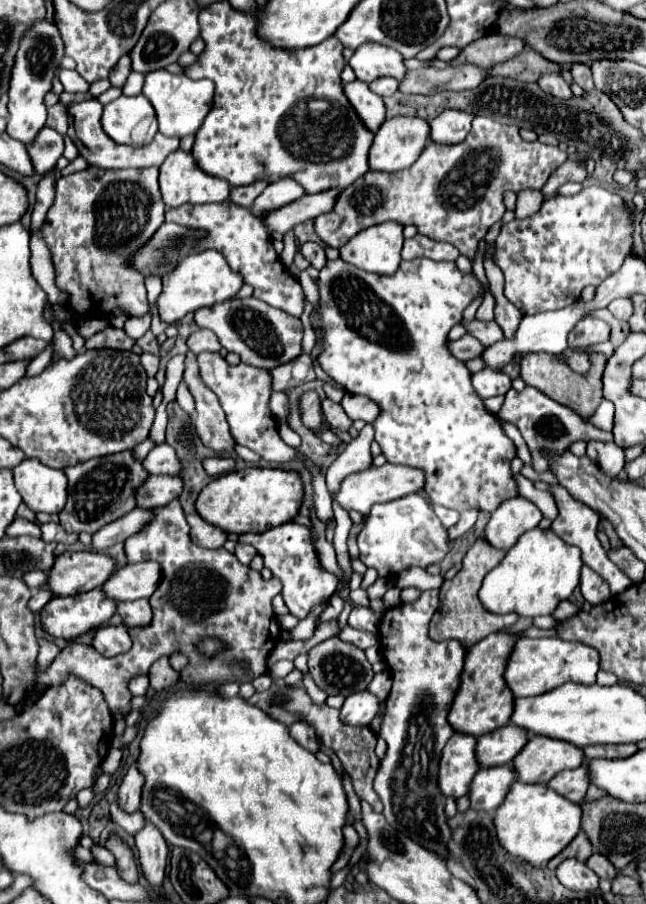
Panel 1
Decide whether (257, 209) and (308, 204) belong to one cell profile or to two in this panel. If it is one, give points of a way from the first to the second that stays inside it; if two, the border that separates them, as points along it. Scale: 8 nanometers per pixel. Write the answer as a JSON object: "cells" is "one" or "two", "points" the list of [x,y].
{"cells":"two","points":[[262,221],[264,220],[265,213],[276,211],[278,208],[289,205],[289,203],[293,203],[293,201],[300,199],[306,194]]}

